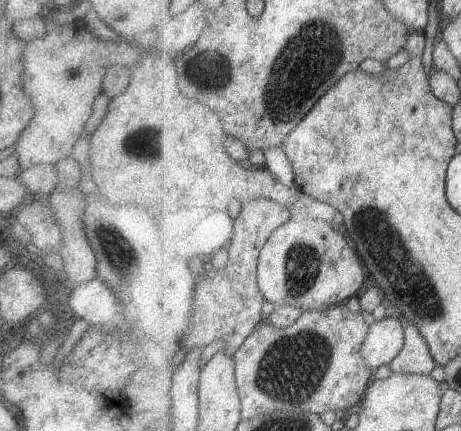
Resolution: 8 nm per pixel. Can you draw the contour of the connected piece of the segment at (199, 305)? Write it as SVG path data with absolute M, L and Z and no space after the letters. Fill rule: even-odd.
M263 197L242 203L240 211L234 220L231 240L226 246L229 251L227 265L195 287L193 317L187 333L183 335L183 347L194 349L223 339L222 351L234 354L258 324L266 320L261 313L264 297L258 285L259 256L273 232L285 225L292 218L292 213L287 206Z

